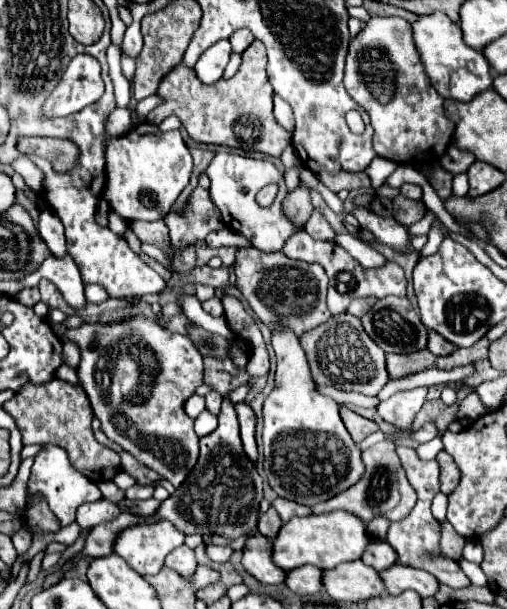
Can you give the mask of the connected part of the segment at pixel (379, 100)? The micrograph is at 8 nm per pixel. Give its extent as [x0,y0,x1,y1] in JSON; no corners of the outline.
[345,17,455,165]

